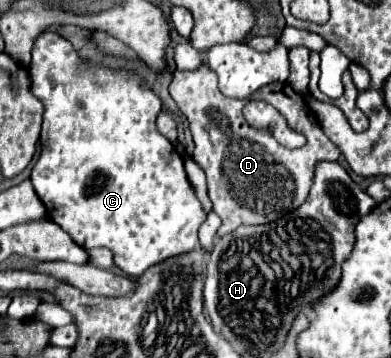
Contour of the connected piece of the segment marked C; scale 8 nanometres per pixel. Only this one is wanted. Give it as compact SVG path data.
M43 31L41 35L37 35L31 55L33 55L33 59L29 63L29 73L31 73L31 79L33 79L33 95L45 105L43 129L41 129L41 157L39 157L39 161L35 163L35 167L31 171L31 183L37 191L37 195L41 197L43 205L47 207L49 219L53 223L59 223L59 227L63 231L67 231L71 235L71 239L77 245L81 245L83 249L93 249L93 247L111 249L115 265L131 277L143 275L149 267L157 265L157 263L161 263L169 257L177 257L177 255L185 255L185 253L193 251L199 245L197 231L199 231L201 223L207 219L207 213L201 209L201 203L199 203L197 195L193 195L193 187L191 187L191 183L187 181L187 175L185 175L183 157L175 151L175 147L155 127L155 117L161 111L161 99L147 85L145 77L141 77L139 73L135 73L131 69L113 69L113 67L107 67L107 65L97 63L97 61L81 59L81 55L73 49L73 45L65 37L61 37L59 33L53 33L53 31Z

